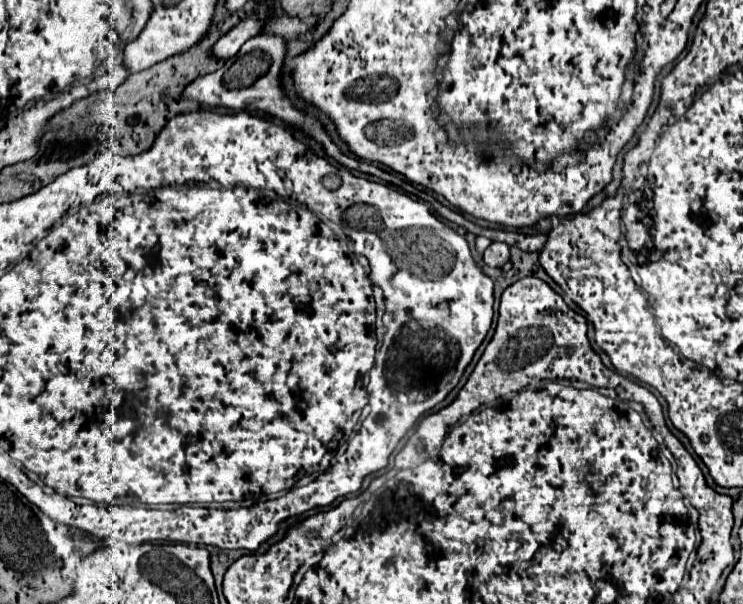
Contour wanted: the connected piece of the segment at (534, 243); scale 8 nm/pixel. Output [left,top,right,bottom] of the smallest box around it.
[520,233,546,251]

